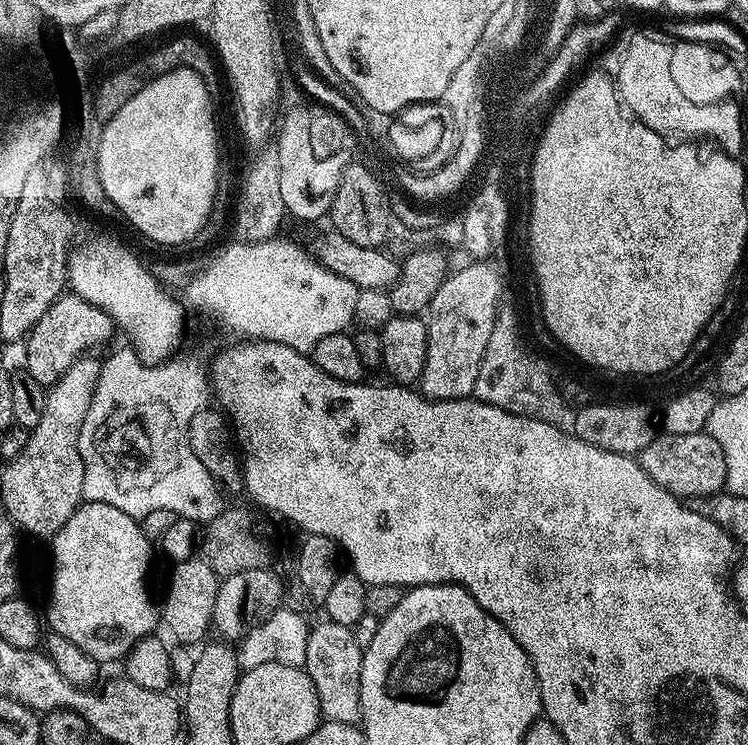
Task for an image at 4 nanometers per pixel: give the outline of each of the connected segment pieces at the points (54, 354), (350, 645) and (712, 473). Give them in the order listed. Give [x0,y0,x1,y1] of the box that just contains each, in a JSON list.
[[23,294,114,386],[303,618,362,725],[638,430,726,498]]

